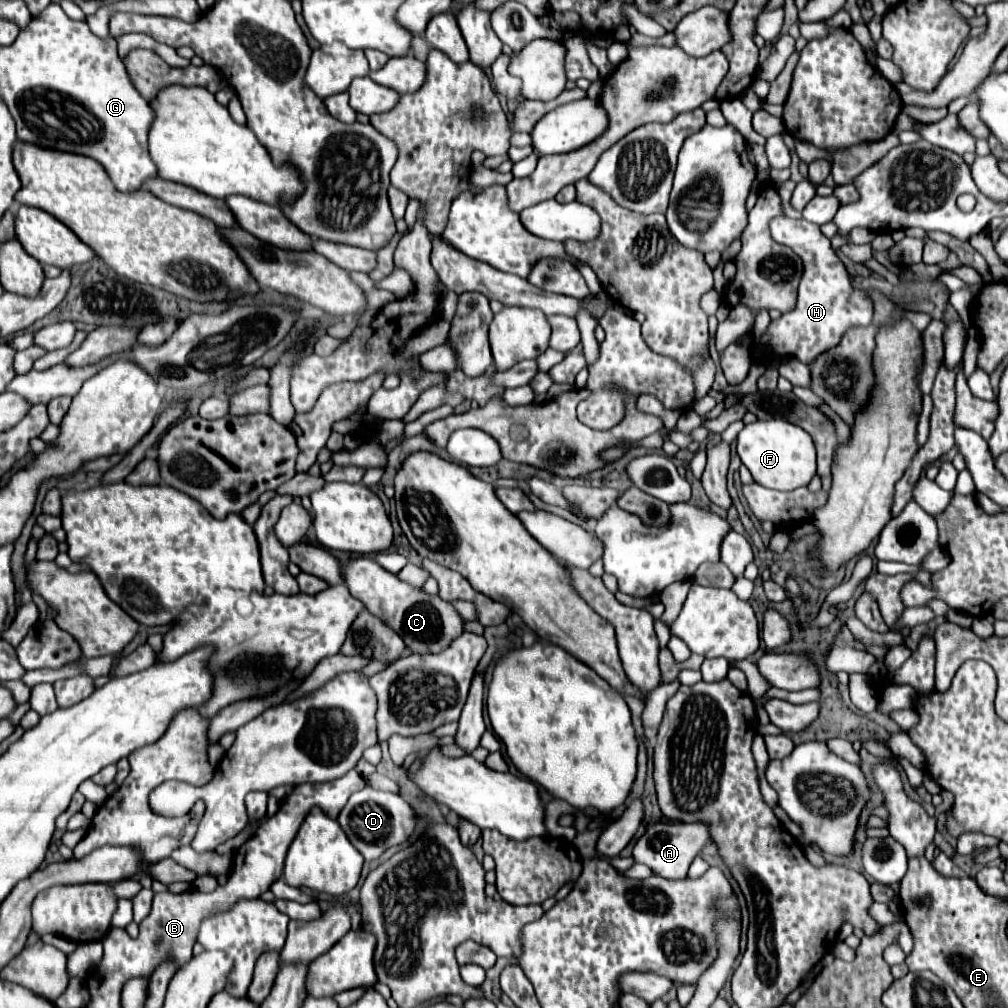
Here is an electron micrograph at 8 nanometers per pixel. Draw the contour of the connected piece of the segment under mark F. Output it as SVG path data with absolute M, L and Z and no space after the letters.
M768 418L746 424L738 434L738 456L750 470L754 482L772 490L796 490L808 486L816 474L816 450L810 434L784 418Z

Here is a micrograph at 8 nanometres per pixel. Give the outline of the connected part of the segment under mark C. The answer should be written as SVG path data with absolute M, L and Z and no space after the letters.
M370 558L352 560L346 568L342 568L342 574L350 594L358 598L370 614L382 618L386 626L392 626L412 654L440 654L464 632L464 622L450 602L428 594L422 588L410 586L400 580L398 574L384 570Z

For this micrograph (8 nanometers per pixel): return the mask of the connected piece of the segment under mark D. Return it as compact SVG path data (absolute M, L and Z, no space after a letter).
M372 786L356 792L338 816L338 824L346 832L348 840L366 860L376 860L384 850L404 842L414 832L414 810L404 798L392 792L382 792Z

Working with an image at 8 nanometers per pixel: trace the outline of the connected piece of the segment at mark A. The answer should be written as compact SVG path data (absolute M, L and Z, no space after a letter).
M654 824L650 826L644 836L638 838L638 842L634 844L632 856L636 862L646 864L656 876L662 876L667 879L683 879L688 876L688 868L692 864L692 860L700 854L702 846L708 842L710 834L708 828L704 824Z

